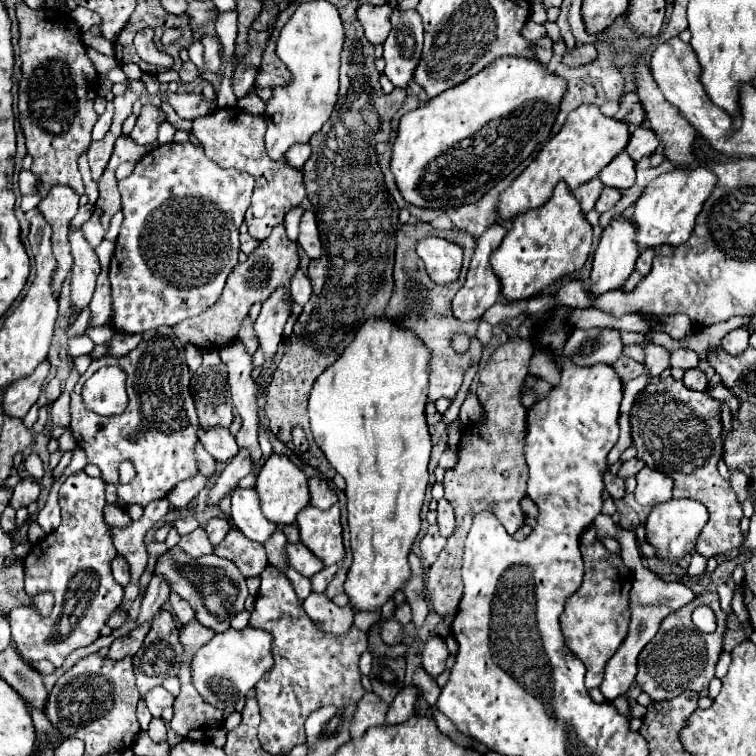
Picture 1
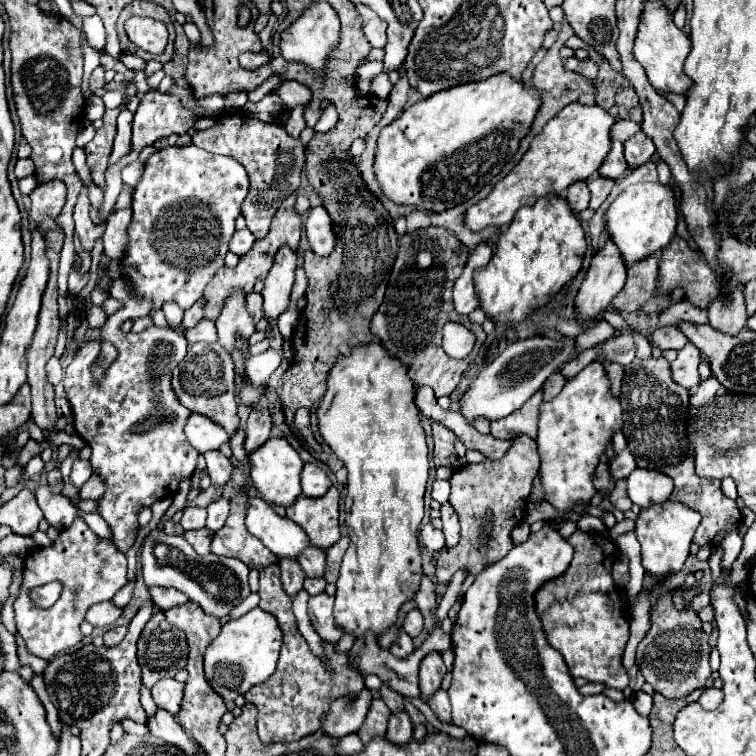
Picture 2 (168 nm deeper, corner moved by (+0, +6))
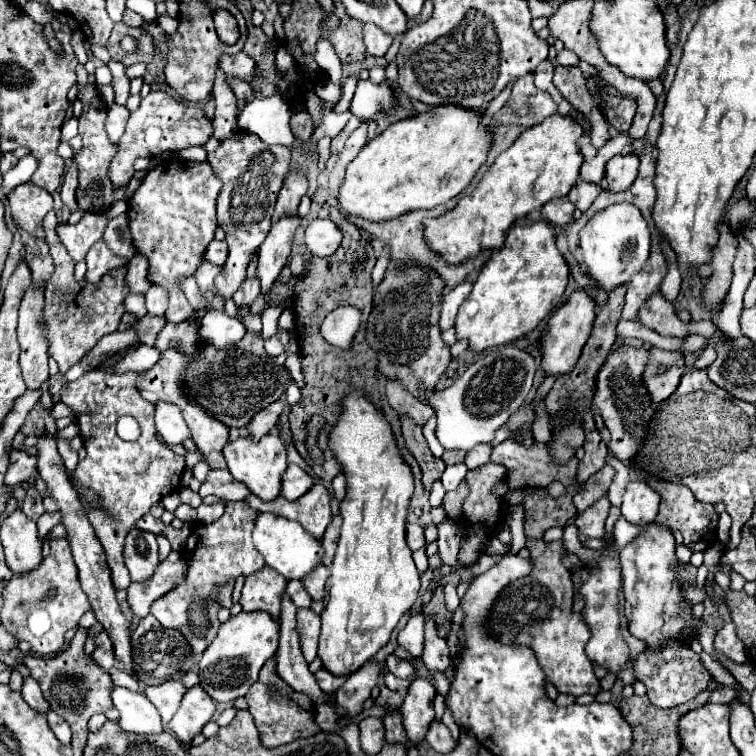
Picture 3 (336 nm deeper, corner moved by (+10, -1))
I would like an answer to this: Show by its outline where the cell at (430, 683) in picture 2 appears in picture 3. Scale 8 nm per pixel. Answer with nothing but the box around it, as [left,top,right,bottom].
[400,678,436,742]

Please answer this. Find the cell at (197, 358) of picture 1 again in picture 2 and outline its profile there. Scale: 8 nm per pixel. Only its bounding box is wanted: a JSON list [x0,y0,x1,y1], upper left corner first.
[162,301,184,327]

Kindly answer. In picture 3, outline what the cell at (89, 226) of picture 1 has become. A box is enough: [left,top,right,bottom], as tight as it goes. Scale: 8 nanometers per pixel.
[110,92,212,188]

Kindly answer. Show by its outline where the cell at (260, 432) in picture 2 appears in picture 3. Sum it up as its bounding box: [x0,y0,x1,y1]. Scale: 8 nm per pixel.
[246,400,284,440]

